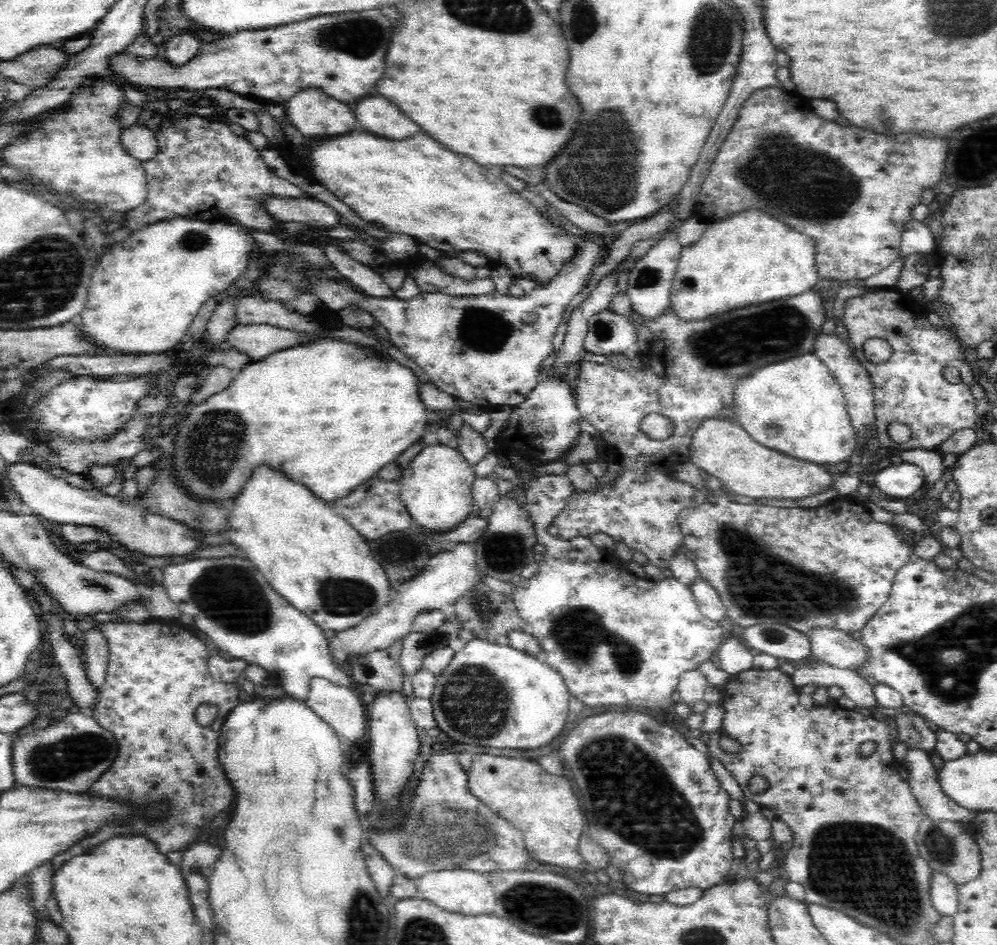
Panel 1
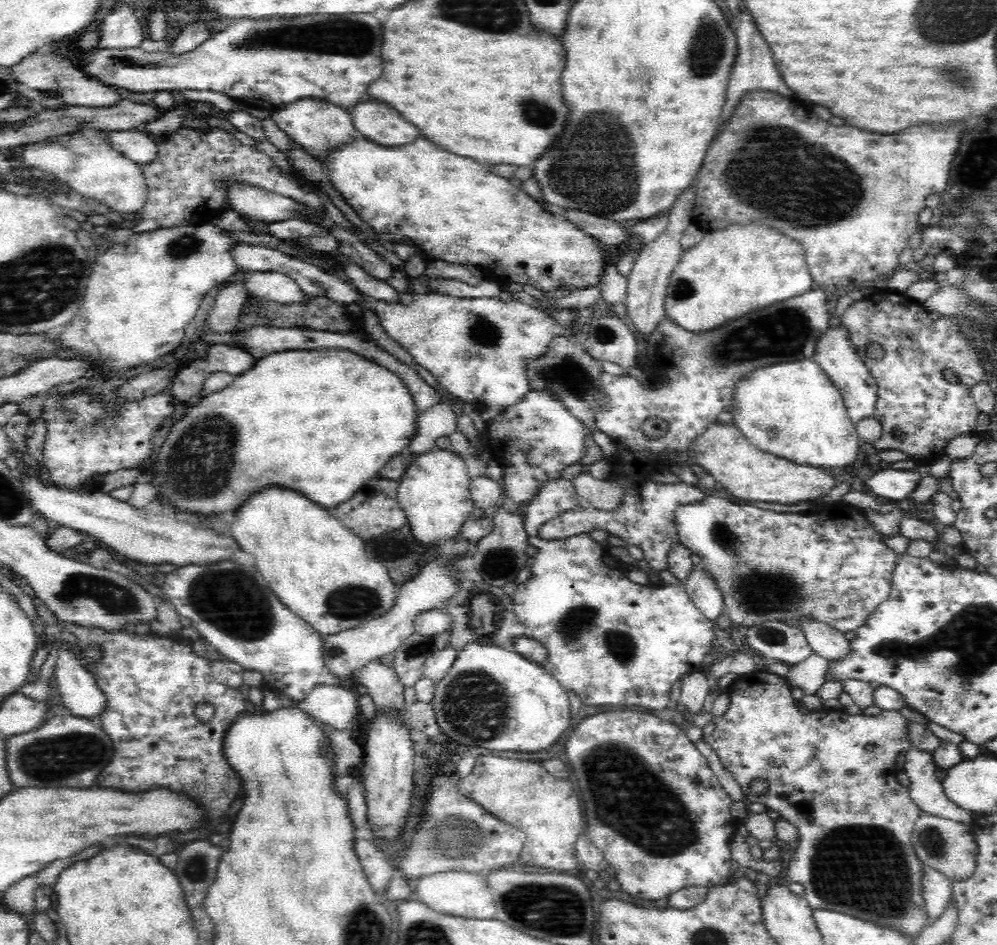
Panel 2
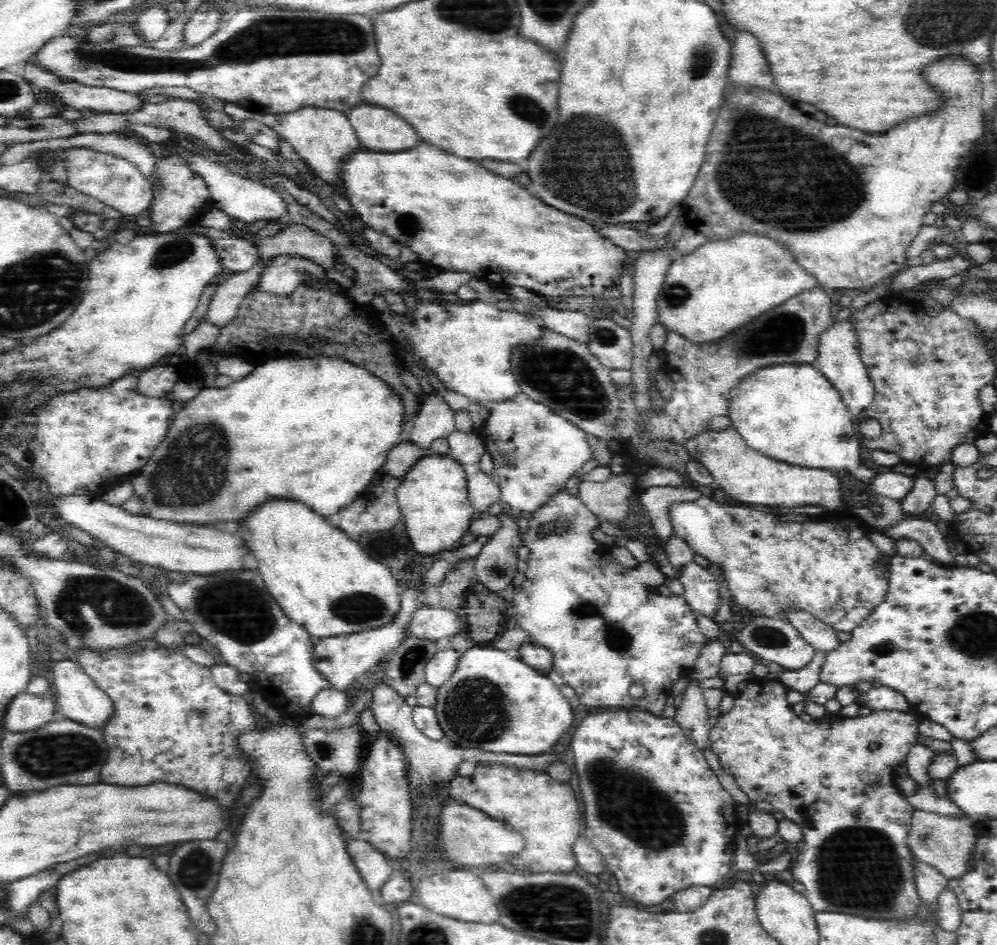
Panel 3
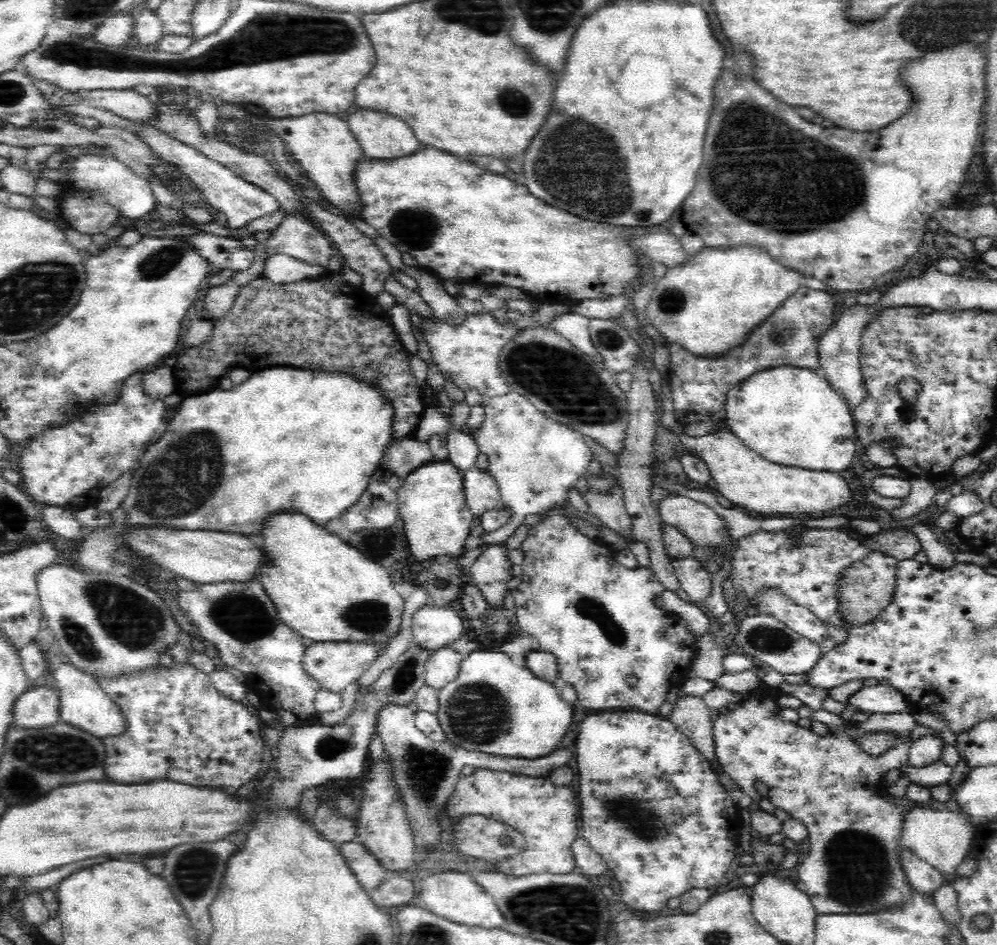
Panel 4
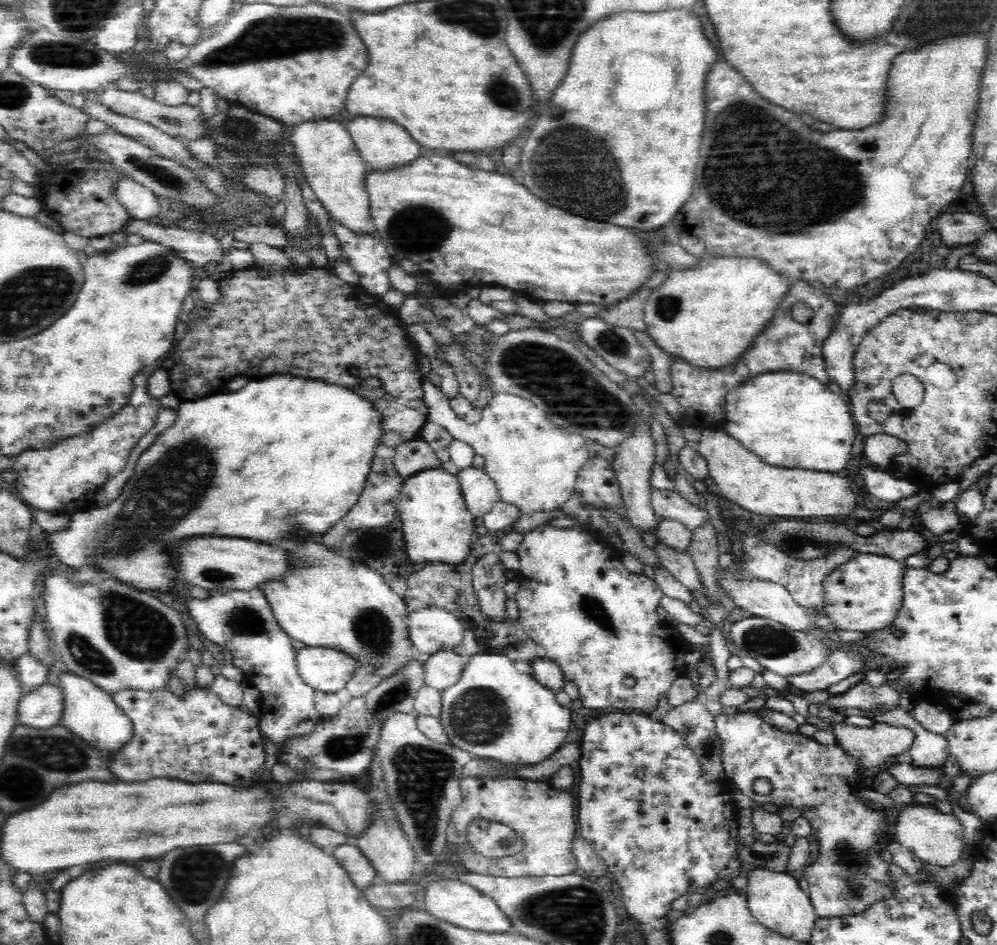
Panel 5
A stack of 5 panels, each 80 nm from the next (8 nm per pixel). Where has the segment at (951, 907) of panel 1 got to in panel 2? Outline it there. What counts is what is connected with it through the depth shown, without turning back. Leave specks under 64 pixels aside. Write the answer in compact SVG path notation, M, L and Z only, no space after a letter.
M924 865L921 874L921 888L924 889L922 892L924 908L928 913L930 923L940 918L948 910L950 898L953 898L952 883L953 880L942 872Z

